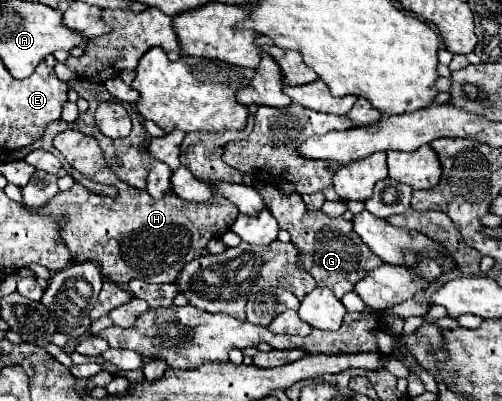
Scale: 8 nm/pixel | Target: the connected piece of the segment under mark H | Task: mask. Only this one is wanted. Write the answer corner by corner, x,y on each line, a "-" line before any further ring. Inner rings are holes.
75,183
69,191
59,191
51,197
47,205
31,211
59,219
61,241
71,251
71,261
97,263
103,277
117,285
127,285
131,279
157,285
173,283
185,263
205,253
209,239
229,231
239,213
233,203
217,193
211,203
189,203
175,193
153,199
145,189
135,189
127,183
119,187
117,199
89,193

